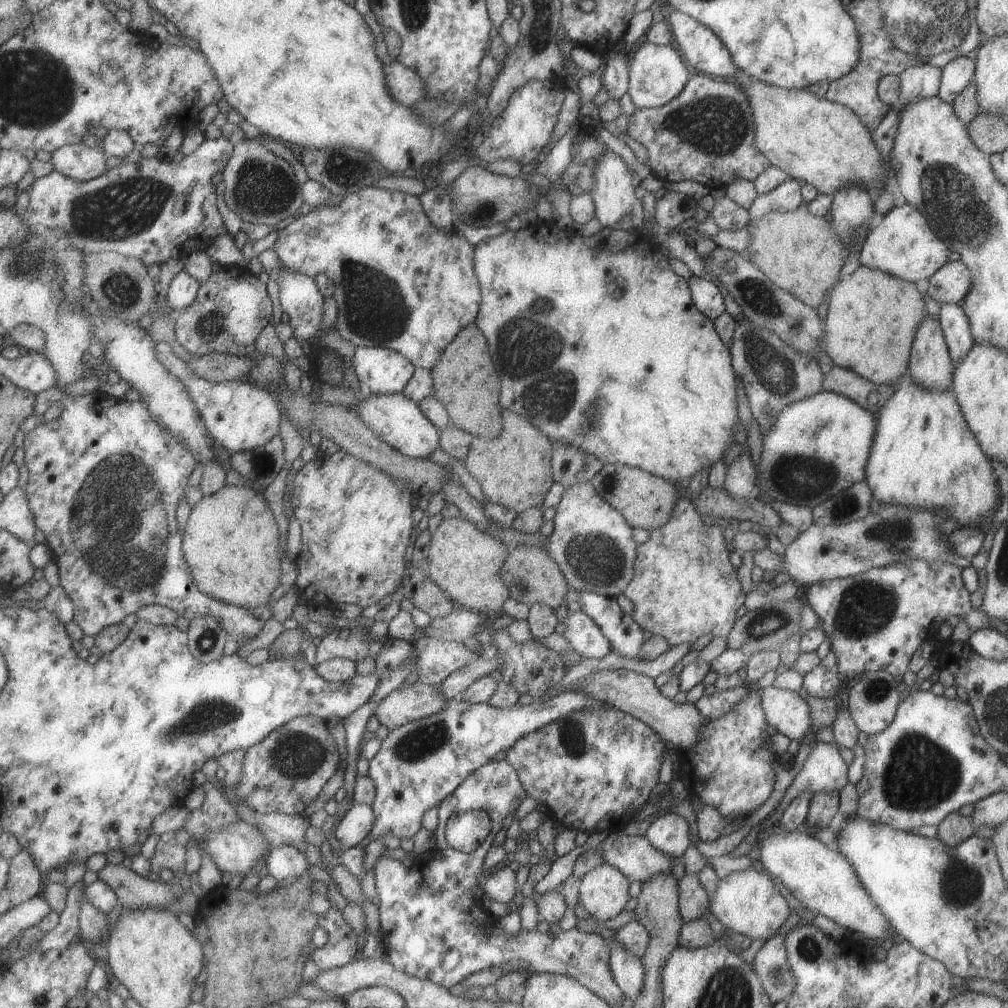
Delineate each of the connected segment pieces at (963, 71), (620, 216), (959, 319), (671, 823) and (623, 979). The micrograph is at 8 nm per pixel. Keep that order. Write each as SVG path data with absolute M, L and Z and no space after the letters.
M957 56L949 60L949 64L941 67L940 83L937 96L950 105L956 96L961 94L972 83L974 75L974 59L967 56Z
M611 149L605 150L601 156L601 162L597 164L596 184L590 192L595 208L595 218L601 226L607 228L619 228L624 231L641 230L643 224L643 208L641 202L633 196L633 186L631 186L631 174L629 168L625 166L623 159L617 154L613 154Z
M957 303L938 304L939 318L944 341L946 342L951 364L955 366L973 346L969 323L965 313Z
M675 812L662 813L650 822L644 836L653 848L671 857L680 858L695 840L684 818Z
M608 938L607 942L612 949L609 965L616 984L623 990L625 996L633 1001L637 1000L641 994L641 986L643 986L643 974L645 974L643 964L635 954L621 948L619 942L615 942L612 938Z

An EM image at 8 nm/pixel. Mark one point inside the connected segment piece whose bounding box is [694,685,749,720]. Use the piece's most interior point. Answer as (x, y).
(710, 707)

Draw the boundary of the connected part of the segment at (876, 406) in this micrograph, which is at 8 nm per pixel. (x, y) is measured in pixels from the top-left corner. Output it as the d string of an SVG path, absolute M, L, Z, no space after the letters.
M833 365L822 377L822 390L846 396L876 415L893 394L893 384L875 384L848 368Z

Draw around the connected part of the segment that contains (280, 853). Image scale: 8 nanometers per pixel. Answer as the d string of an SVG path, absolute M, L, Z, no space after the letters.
M283 845L275 847L267 859L266 873L272 875L277 881L284 881L288 878L301 878L307 875L311 865L310 858L301 849Z

